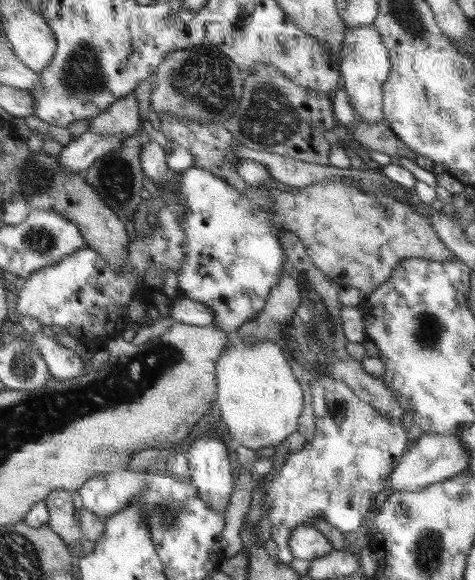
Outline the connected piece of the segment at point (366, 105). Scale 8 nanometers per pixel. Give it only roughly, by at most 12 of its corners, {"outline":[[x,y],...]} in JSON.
{"outline":[[373,24],[347,26],[340,75],[359,119],[386,123],[388,50]]}

